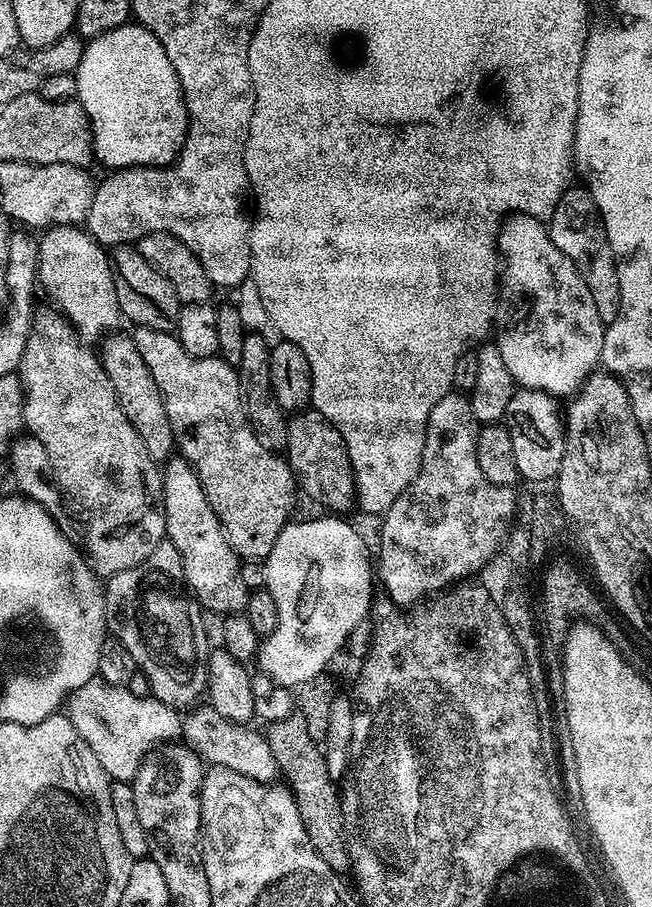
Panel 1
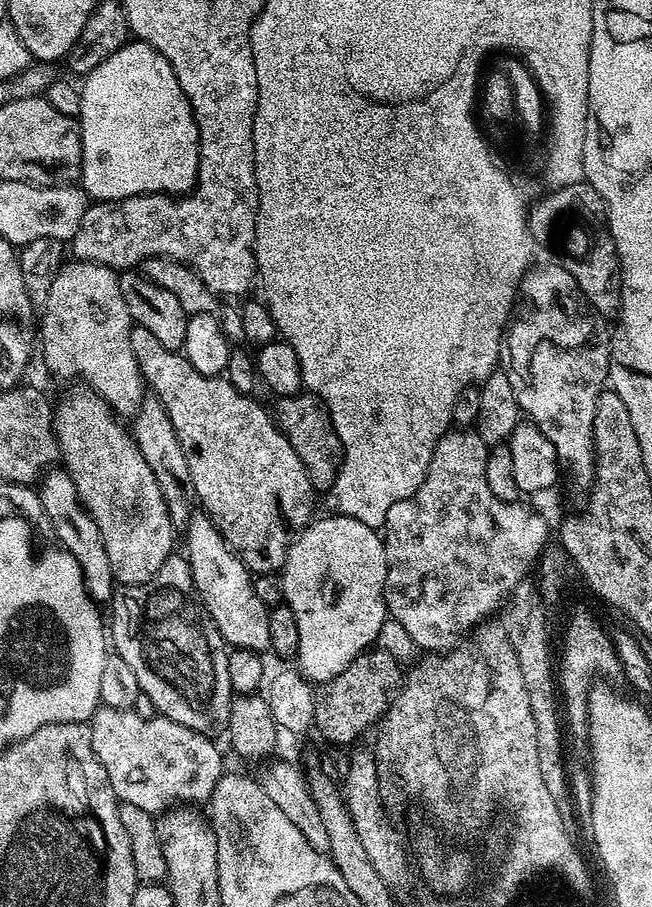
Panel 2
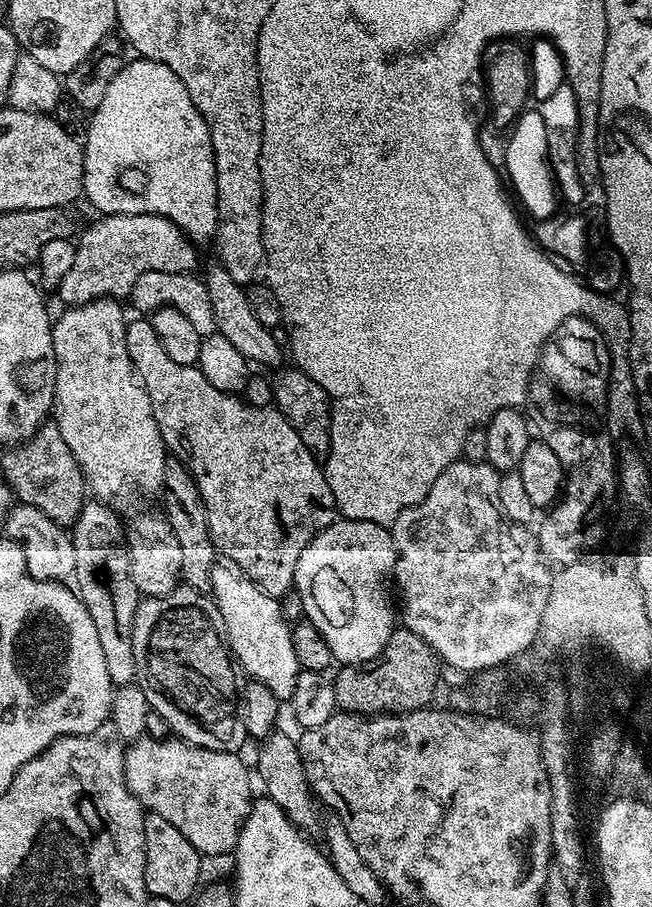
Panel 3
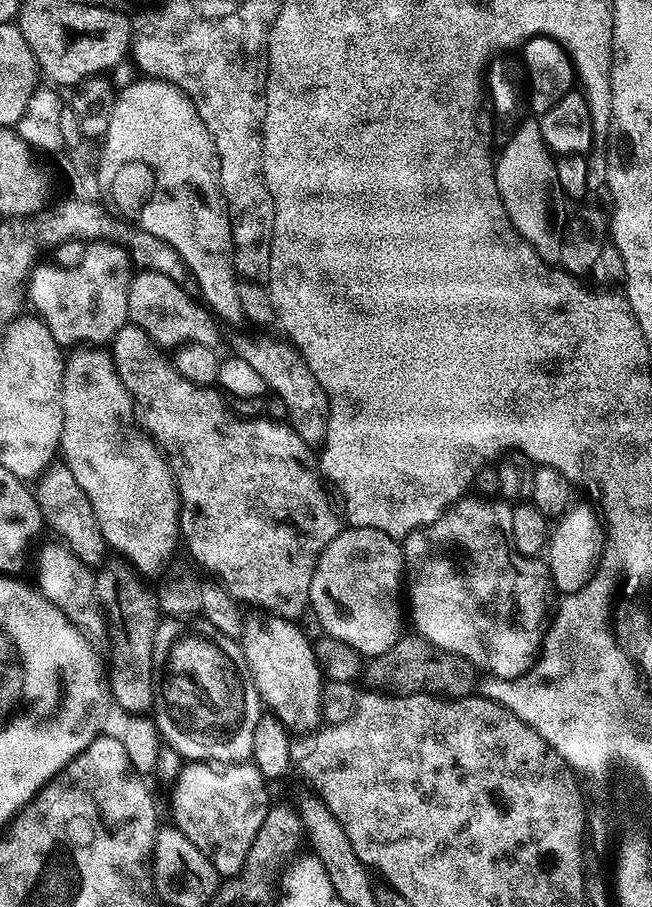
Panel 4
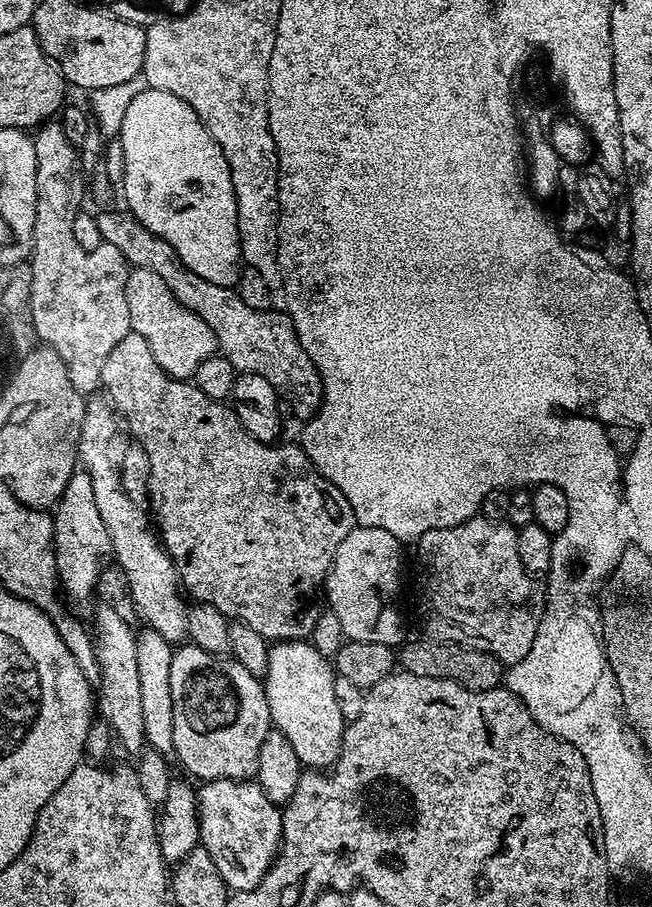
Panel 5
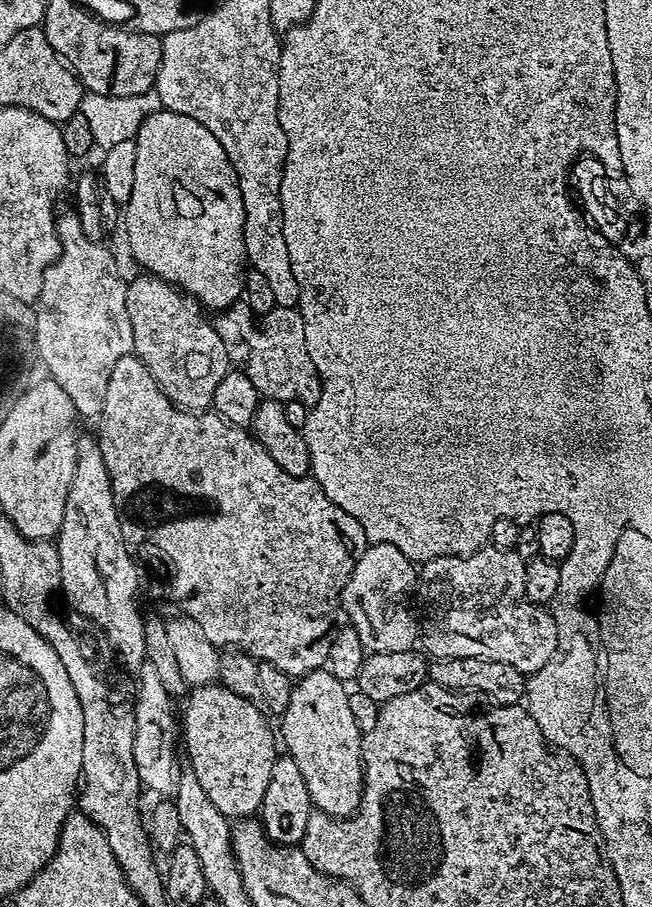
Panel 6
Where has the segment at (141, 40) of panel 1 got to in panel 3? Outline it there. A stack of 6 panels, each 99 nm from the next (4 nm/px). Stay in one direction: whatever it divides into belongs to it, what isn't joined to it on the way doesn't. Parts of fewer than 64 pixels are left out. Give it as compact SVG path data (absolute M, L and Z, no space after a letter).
M132 58L120 68L113 76L113 80L108 86L102 102L98 103L96 109L90 112L92 121L88 124L88 137L83 137L84 145L84 192L86 200L97 208L97 213L105 216L117 216L118 214L154 214L164 216L167 220L176 223L184 235L193 241L200 240L203 236L211 237L216 230L216 158L212 155L212 130L210 125L204 121L200 111L194 106L186 86L182 86L182 78L170 70L162 62L145 60L143 58Z

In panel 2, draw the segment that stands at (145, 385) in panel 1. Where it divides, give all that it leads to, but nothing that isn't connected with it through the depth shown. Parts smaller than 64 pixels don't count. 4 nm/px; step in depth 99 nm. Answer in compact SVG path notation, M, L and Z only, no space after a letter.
M148 394L141 400L140 407L136 409L131 420L130 435L135 440L142 458L146 458L146 466L150 466L150 470L162 490L162 498L166 502L166 510L172 519L173 529L183 529L187 525L188 519L194 515L194 508L191 508L194 500L190 495L190 481L184 451L178 442L176 431L172 429L172 423L166 410L155 396Z

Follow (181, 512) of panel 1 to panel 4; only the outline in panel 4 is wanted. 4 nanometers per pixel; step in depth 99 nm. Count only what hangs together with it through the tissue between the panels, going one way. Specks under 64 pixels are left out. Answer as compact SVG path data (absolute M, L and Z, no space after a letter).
M263 610L253 611L253 616L243 617L242 647L244 661L248 664L248 673L256 687L256 693L261 698L263 707L284 723L285 728L293 733L304 732L307 728L316 730L321 727L321 687L322 673L316 655L312 650L313 641L304 637L299 623L286 620L283 616L274 616Z

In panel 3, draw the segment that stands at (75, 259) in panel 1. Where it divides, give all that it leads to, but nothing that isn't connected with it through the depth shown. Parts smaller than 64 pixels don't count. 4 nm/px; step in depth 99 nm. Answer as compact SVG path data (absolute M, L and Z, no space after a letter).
M97 298L87 300L85 304L73 304L65 307L60 317L55 317L52 326L52 349L56 359L54 423L67 446L70 446L91 491L93 488L100 495L97 497L104 502L112 502L115 496L128 496L132 488L140 492L159 493L164 483L166 463L166 445L156 425L150 398L126 350L126 315L116 304L119 303L112 298Z

